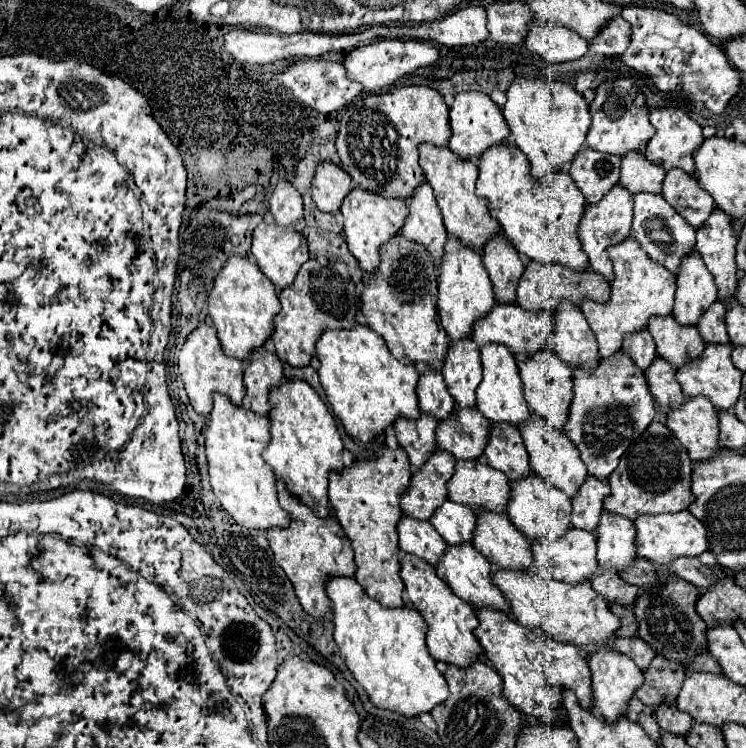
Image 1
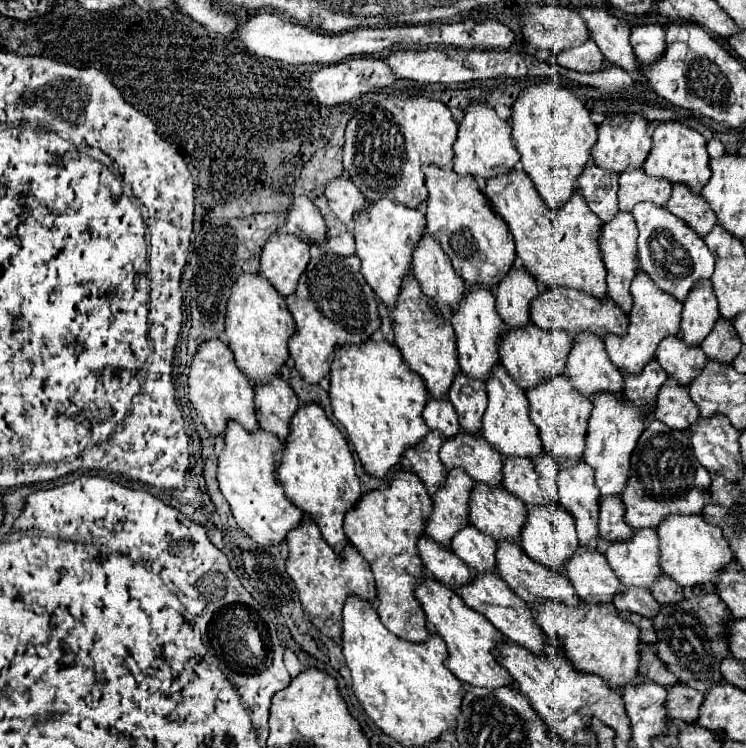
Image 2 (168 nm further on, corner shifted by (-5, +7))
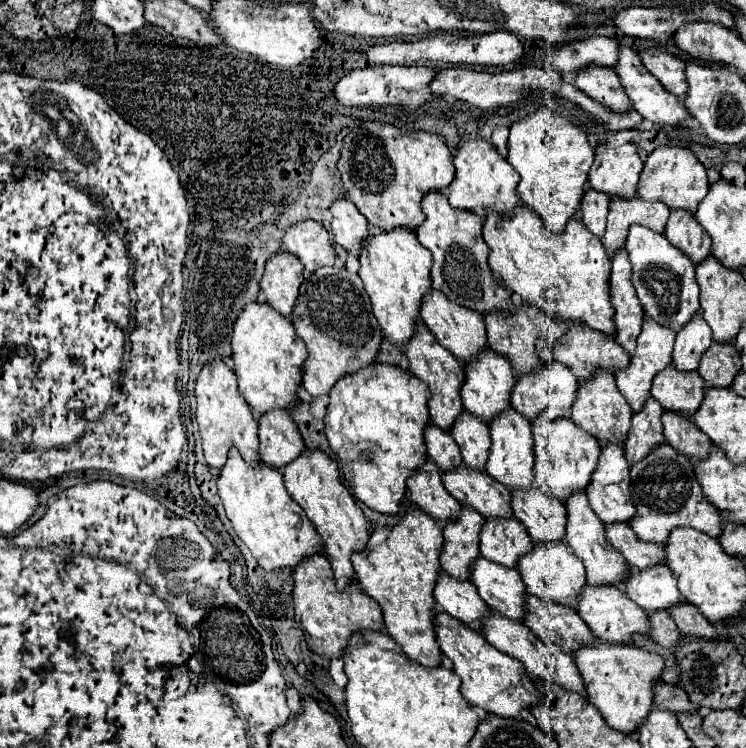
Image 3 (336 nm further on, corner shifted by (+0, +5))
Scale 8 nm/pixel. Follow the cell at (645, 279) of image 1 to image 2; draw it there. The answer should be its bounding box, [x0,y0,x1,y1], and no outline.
[604,274,682,376]

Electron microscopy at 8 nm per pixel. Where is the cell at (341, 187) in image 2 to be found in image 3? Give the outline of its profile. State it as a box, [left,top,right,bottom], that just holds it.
[329,196,369,256]

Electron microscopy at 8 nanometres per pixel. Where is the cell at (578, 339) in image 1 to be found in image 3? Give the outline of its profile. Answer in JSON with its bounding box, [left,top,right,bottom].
[571,372,631,444]

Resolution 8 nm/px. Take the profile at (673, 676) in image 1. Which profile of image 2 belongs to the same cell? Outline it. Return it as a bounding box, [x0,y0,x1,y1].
[668,684,704,724]

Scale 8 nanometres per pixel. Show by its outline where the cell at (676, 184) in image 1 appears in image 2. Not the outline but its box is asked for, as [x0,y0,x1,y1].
[666,186,716,238]

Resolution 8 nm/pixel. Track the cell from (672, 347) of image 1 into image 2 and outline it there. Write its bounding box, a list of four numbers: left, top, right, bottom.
[656,338,706,386]

